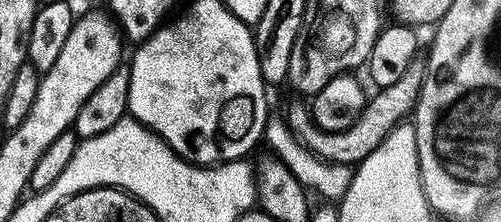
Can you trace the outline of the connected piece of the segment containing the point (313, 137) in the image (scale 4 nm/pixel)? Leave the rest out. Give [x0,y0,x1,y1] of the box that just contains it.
[286,57,426,165]

